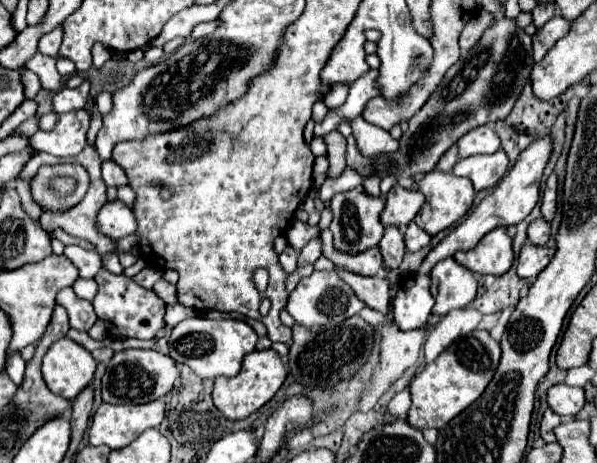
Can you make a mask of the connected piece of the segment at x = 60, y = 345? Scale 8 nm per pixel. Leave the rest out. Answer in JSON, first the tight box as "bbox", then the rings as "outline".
{"bbox":[42,338,96,400],"outline":[[[60,338],[54,342],[42,360],[42,374],[54,394],[74,400],[94,378],[96,360],[78,342]]]}

